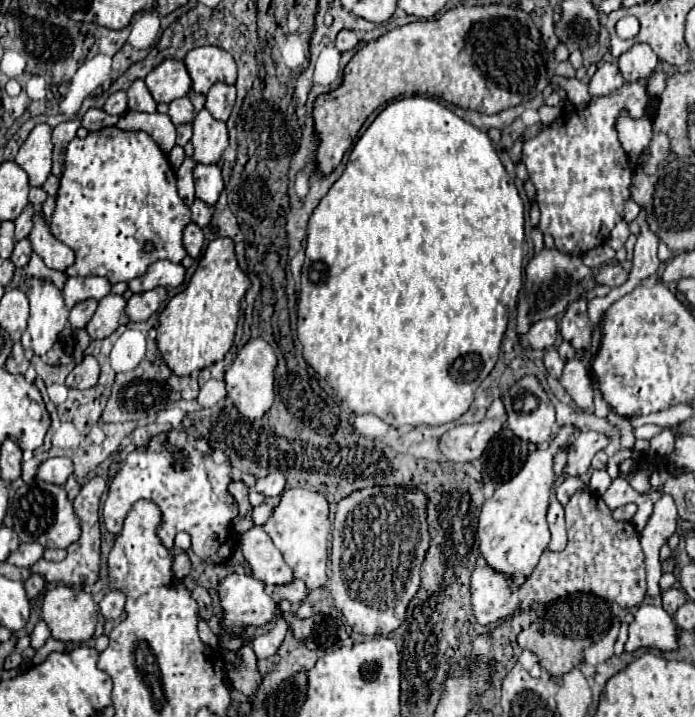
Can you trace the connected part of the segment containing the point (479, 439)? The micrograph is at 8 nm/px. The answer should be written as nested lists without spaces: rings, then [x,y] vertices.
[[[497,398],[489,406],[487,416],[481,422],[455,426],[449,432],[445,432],[439,440],[439,450],[451,462],[477,460],[483,454],[489,440],[503,428],[505,420],[507,416],[503,398]]]

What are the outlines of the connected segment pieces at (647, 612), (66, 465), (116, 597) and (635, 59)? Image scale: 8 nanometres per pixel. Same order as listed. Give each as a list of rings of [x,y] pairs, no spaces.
[[[641,604],[633,612],[633,622],[629,624],[629,638],[625,642],[625,650],[633,652],[637,648],[677,648],[677,628],[663,608],[653,604]]]
[[[49,458],[39,466],[39,478],[51,484],[65,484],[73,474],[73,462],[69,458]]]
[[[109,590],[107,596],[101,600],[99,608],[101,608],[101,614],[111,620],[111,618],[119,618],[123,614],[123,608],[125,608],[125,602],[127,602],[127,594],[121,592],[121,590]]]
[[[635,44],[625,54],[619,56],[619,70],[625,82],[639,82],[651,78],[657,70],[659,58],[647,44]]]

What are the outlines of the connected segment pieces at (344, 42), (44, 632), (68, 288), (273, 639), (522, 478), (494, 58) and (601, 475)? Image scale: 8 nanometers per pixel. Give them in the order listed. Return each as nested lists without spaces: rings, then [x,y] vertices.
[[[341,30],[341,32],[337,34],[335,46],[337,46],[339,52],[347,52],[347,50],[355,48],[357,44],[359,44],[359,38],[357,38],[357,34],[351,32],[351,30]]]
[[[40,620],[31,633],[30,644],[35,649],[41,648],[51,637],[50,630],[43,620]]]
[[[87,276],[87,278],[67,278],[67,284],[63,288],[63,298],[67,308],[71,310],[79,302],[85,302],[89,298],[101,300],[111,290],[111,284],[105,278],[99,276]]]
[[[279,618],[269,636],[257,636],[257,638],[253,638],[251,646],[253,646],[255,654],[257,654],[257,658],[265,660],[265,658],[275,656],[277,648],[281,646],[281,642],[285,638],[285,634],[287,634],[287,624],[283,622],[283,618]]]
[[[571,426],[559,428],[555,438],[549,442],[549,446],[529,454],[521,472],[517,476],[513,476],[509,482],[501,484],[495,490],[493,498],[489,498],[483,504],[483,510],[479,516],[479,526],[477,526],[481,556],[493,570],[497,570],[513,580],[511,590],[519,590],[521,584],[525,584],[525,580],[535,570],[539,556],[547,548],[549,528],[547,528],[545,512],[549,506],[549,492],[557,480],[557,476],[553,474],[553,456],[561,446],[565,446],[569,442],[571,436],[573,436]]]
[[[487,4],[487,6],[471,6],[471,8],[469,8],[469,6],[455,6],[455,8],[447,10],[447,12],[445,12],[441,18],[437,18],[437,20],[419,20],[419,22],[411,22],[411,24],[407,24],[407,26],[395,28],[395,30],[383,34],[381,38],[377,38],[375,42],[365,44],[365,46],[349,60],[349,64],[345,66],[343,84],[341,84],[337,90],[333,90],[333,92],[323,94],[323,96],[317,98],[317,102],[315,102],[315,112],[313,112],[313,116],[315,116],[315,132],[317,132],[319,138],[321,138],[317,164],[319,164],[319,168],[321,168],[325,174],[333,172],[333,170],[341,164],[341,158],[345,156],[345,152],[351,148],[353,140],[357,138],[359,128],[361,128],[363,122],[369,118],[369,114],[373,114],[379,106],[387,104],[387,102],[393,100],[395,96],[427,94],[427,92],[429,92],[433,98],[437,98],[437,100],[445,98],[445,102],[455,104],[455,106],[459,106],[459,108],[479,110],[479,112],[485,112],[485,114],[497,114],[497,112],[501,112],[501,110],[507,110],[507,108],[511,108],[511,106],[517,106],[519,102],[527,102],[527,100],[535,98],[539,92],[545,90],[545,86],[549,86],[551,80],[549,80],[549,74],[547,74],[547,70],[545,70],[545,64],[547,64],[547,46],[545,46],[545,42],[543,42],[543,38],[541,38],[539,28],[535,26],[531,14],[527,14],[527,12],[519,10],[519,8],[505,6],[505,4]]]
[[[593,470],[591,480],[589,480],[589,488],[595,494],[603,494],[611,484],[611,476],[605,470]]]

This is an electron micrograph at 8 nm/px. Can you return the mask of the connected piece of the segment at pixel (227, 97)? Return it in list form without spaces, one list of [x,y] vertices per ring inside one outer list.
[[[217,82],[217,84],[209,90],[209,94],[207,94],[205,108],[211,112],[211,116],[213,116],[215,120],[227,122],[233,104],[235,104],[235,86],[227,86],[227,84]]]

